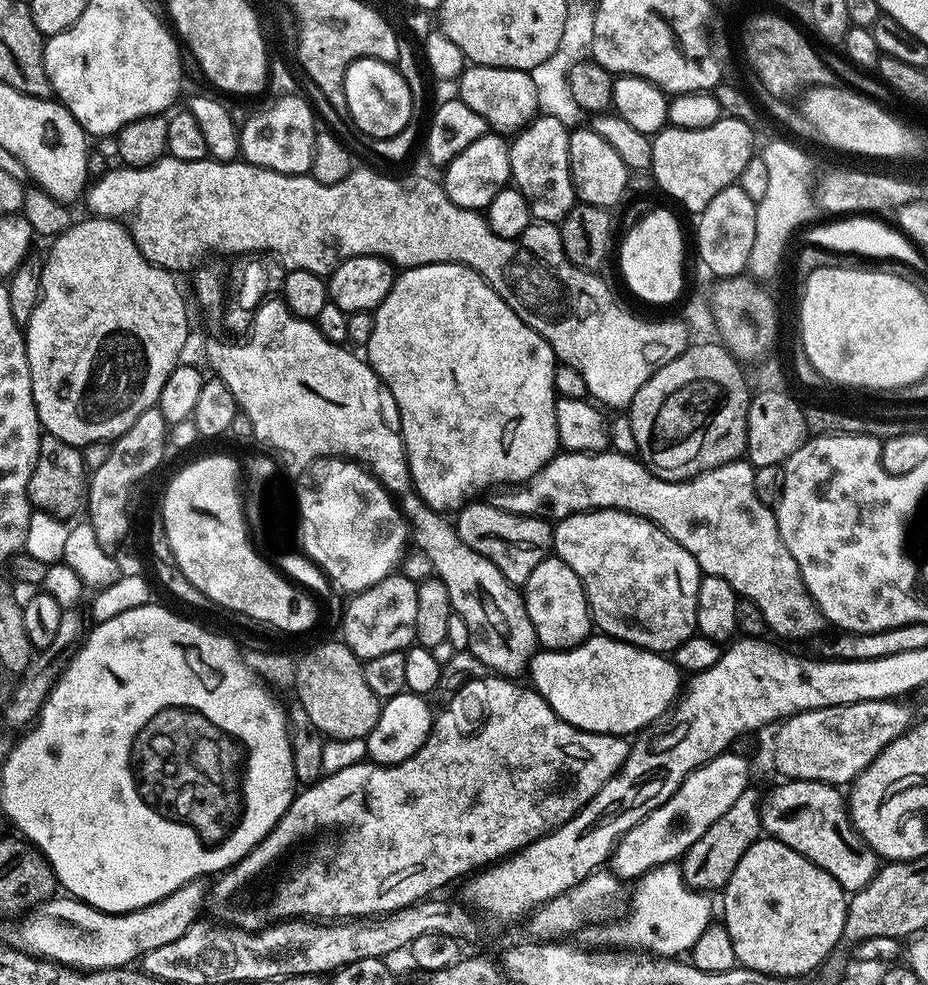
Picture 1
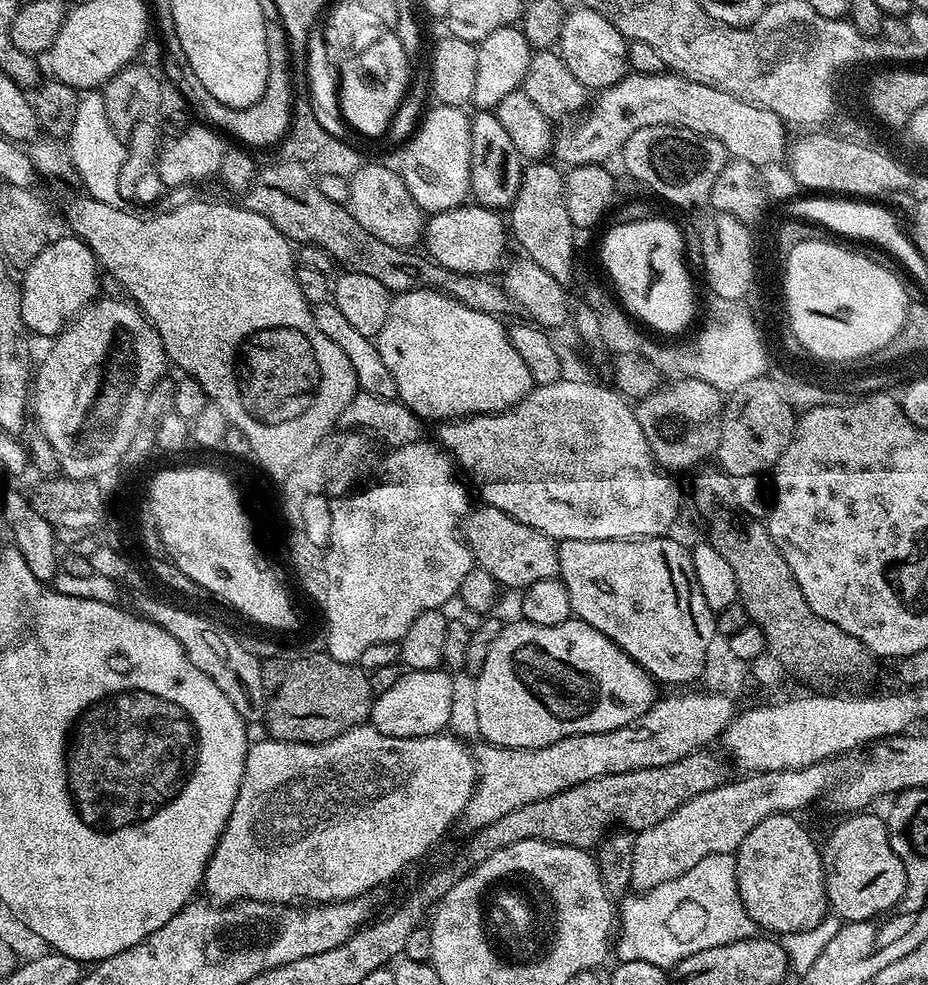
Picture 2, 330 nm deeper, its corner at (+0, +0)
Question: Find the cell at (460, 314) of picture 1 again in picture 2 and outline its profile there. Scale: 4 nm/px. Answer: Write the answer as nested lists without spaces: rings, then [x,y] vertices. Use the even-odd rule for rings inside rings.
[[[435,288],[393,295],[386,326],[374,337],[382,362],[394,374],[401,404],[425,421],[447,422],[513,408],[532,391],[532,375],[497,317],[464,306]]]

